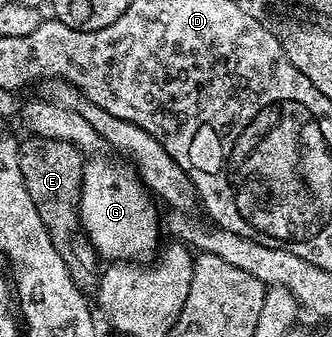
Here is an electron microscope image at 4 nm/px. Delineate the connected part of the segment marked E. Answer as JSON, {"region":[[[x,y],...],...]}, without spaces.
{"region":[[[29,136],[26,142],[24,139],[24,141],[20,143],[17,155],[19,156],[19,172],[23,176],[23,184],[27,188],[27,196],[31,196],[31,204],[35,204],[35,212],[39,212],[39,220],[43,220],[43,224],[51,236],[51,244],[55,244],[55,252],[59,252],[59,256],[63,256],[63,264],[67,264],[67,272],[71,272],[71,280],[75,280],[75,284],[80,290],[86,292],[96,291],[97,286],[101,282],[101,271],[103,266],[99,261],[97,249],[89,243],[89,238],[81,228],[81,212],[79,209],[81,204],[81,180],[83,178],[83,172],[85,171],[86,159],[82,157],[80,153],[75,152],[75,148],[70,142],[64,142],[58,138],[38,138],[36,136]]]}

